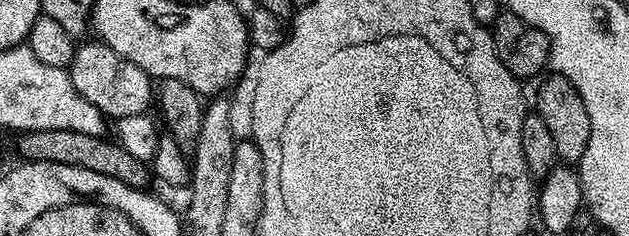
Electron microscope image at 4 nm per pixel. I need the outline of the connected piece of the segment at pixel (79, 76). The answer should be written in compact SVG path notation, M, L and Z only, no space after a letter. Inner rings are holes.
M87 40L76 49L69 67L73 88L108 119L146 114L153 106L153 80L137 64L117 56L98 40ZM84 45L84 46L83 46ZM151 106L151 107L150 107Z

